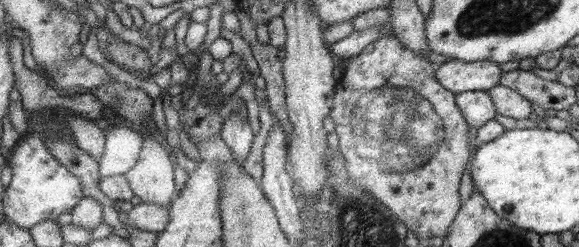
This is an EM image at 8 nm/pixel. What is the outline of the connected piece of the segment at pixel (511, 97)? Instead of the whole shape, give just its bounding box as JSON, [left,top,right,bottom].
[488,84,533,121]

